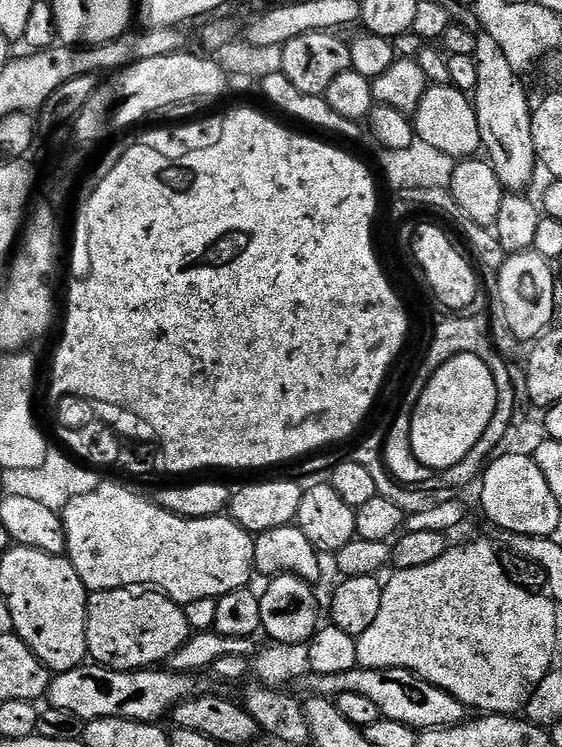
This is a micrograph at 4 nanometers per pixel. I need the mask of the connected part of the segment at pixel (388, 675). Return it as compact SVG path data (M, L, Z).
M357 666L342 674L313 675L310 681L312 681L313 690L320 696L336 696L339 692L349 692L352 696L365 696L374 707L380 708L379 715L383 719L402 722L407 728L415 728L417 730L446 728L461 723L466 716L464 705L453 699L448 692L441 691L440 688L436 688L433 684L426 682L416 673L407 672L404 668L362 668Z

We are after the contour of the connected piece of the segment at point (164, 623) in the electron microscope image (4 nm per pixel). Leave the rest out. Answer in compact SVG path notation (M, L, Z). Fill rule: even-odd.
M115 588L109 592L94 592L88 598L88 625L86 642L88 656L103 668L115 668L118 672L148 670L171 661L172 655L190 639L189 617L184 617L185 609L159 590L133 590Z

